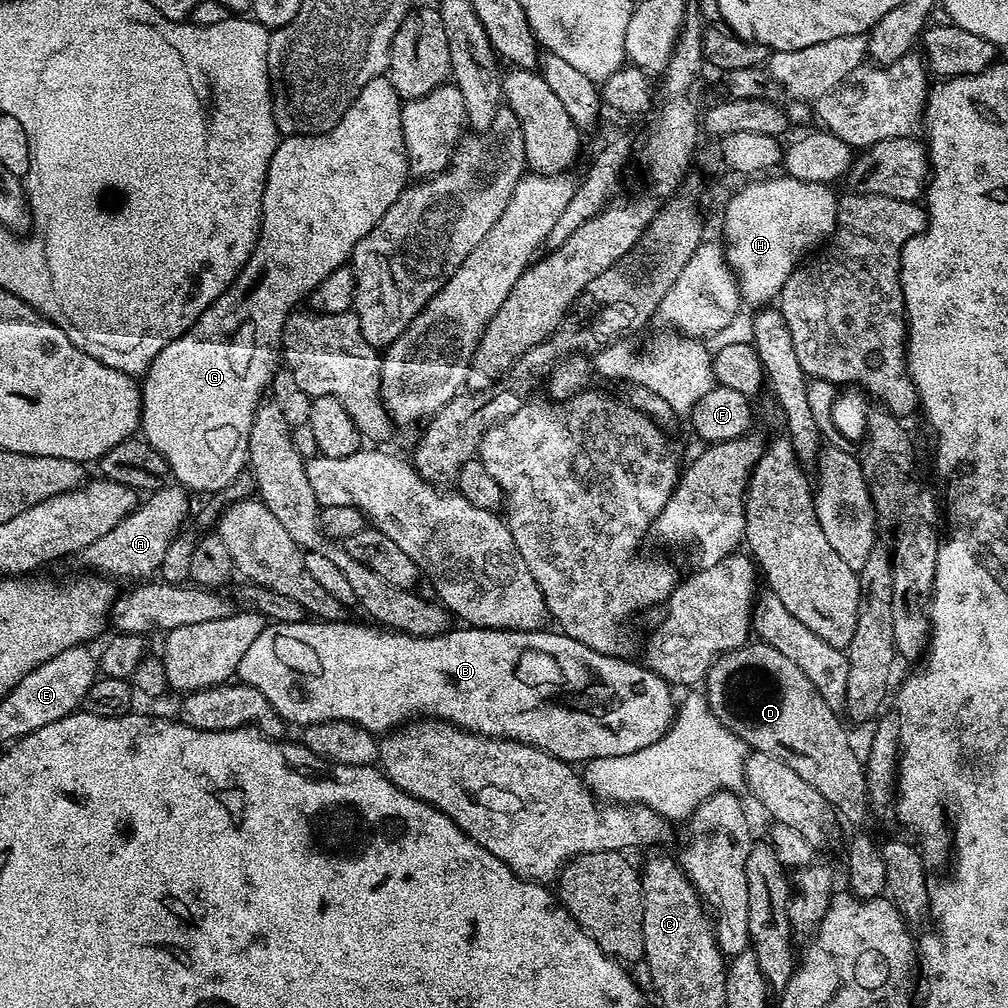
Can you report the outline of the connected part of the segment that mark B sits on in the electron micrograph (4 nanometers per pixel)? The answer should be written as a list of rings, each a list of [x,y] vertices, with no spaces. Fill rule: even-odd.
[[[347,619],[325,620],[323,622],[305,622],[303,624],[269,623],[254,638],[250,650],[242,654],[242,662],[238,669],[241,681],[254,686],[278,710],[278,714],[289,725],[321,724],[331,720],[349,720],[351,724],[362,726],[367,732],[373,734],[387,734],[411,721],[424,718],[434,720],[447,720],[449,724],[457,724],[467,732],[479,732],[482,736],[501,736],[504,740],[517,740],[523,744],[534,746],[543,752],[549,752],[560,760],[569,762],[587,762],[598,758],[610,758],[618,754],[634,754],[662,738],[668,733],[674,721],[674,700],[667,680],[663,680],[657,672],[651,672],[643,663],[631,664],[628,658],[598,654],[598,650],[590,650],[590,646],[582,646],[574,638],[565,636],[559,630],[544,632],[515,632],[514,630],[498,630],[497,628],[474,628],[471,626],[456,626],[441,636],[407,636],[404,632],[385,630],[371,623],[348,624]]]

